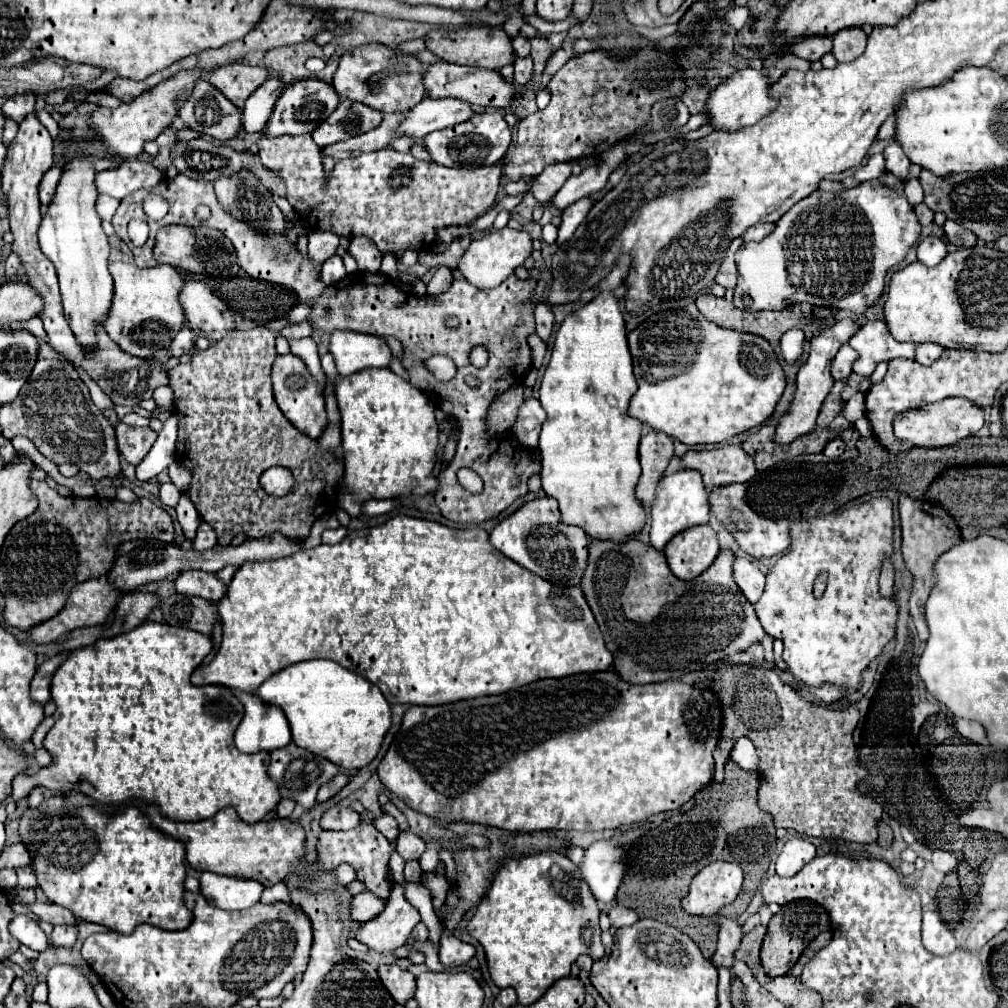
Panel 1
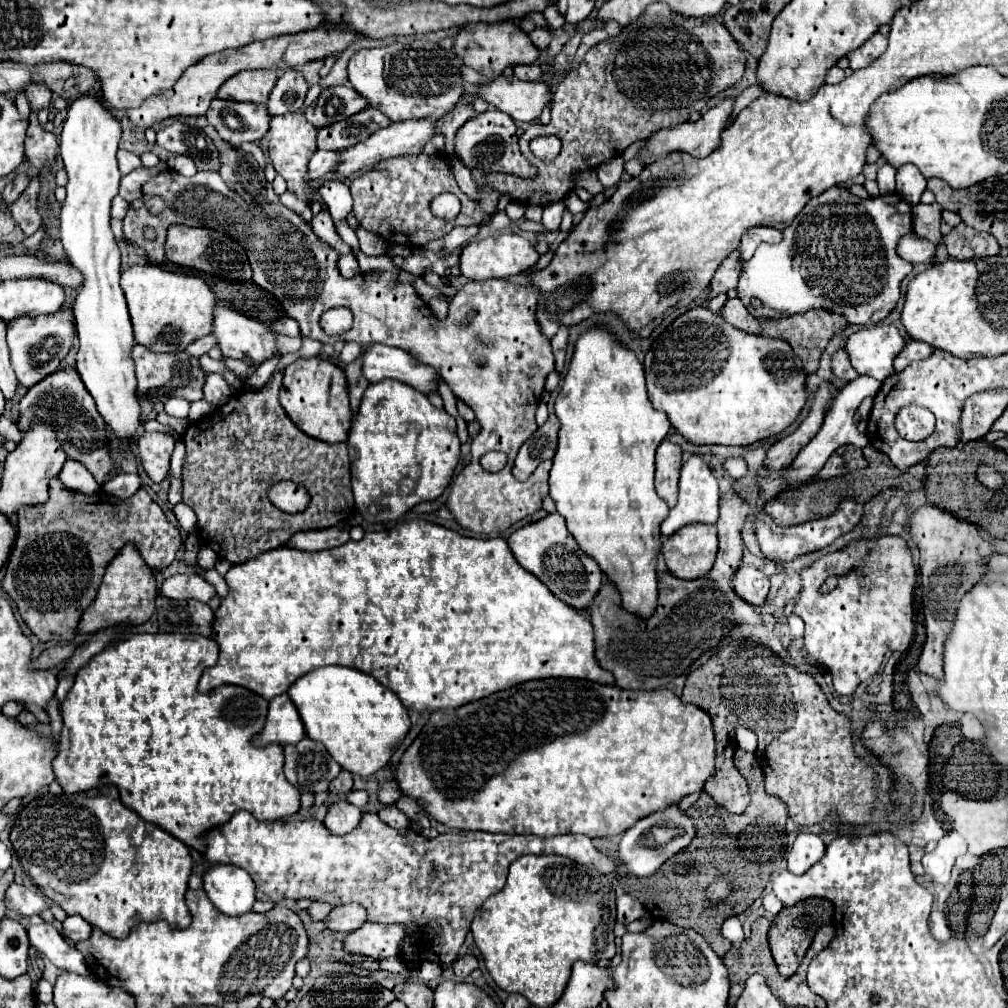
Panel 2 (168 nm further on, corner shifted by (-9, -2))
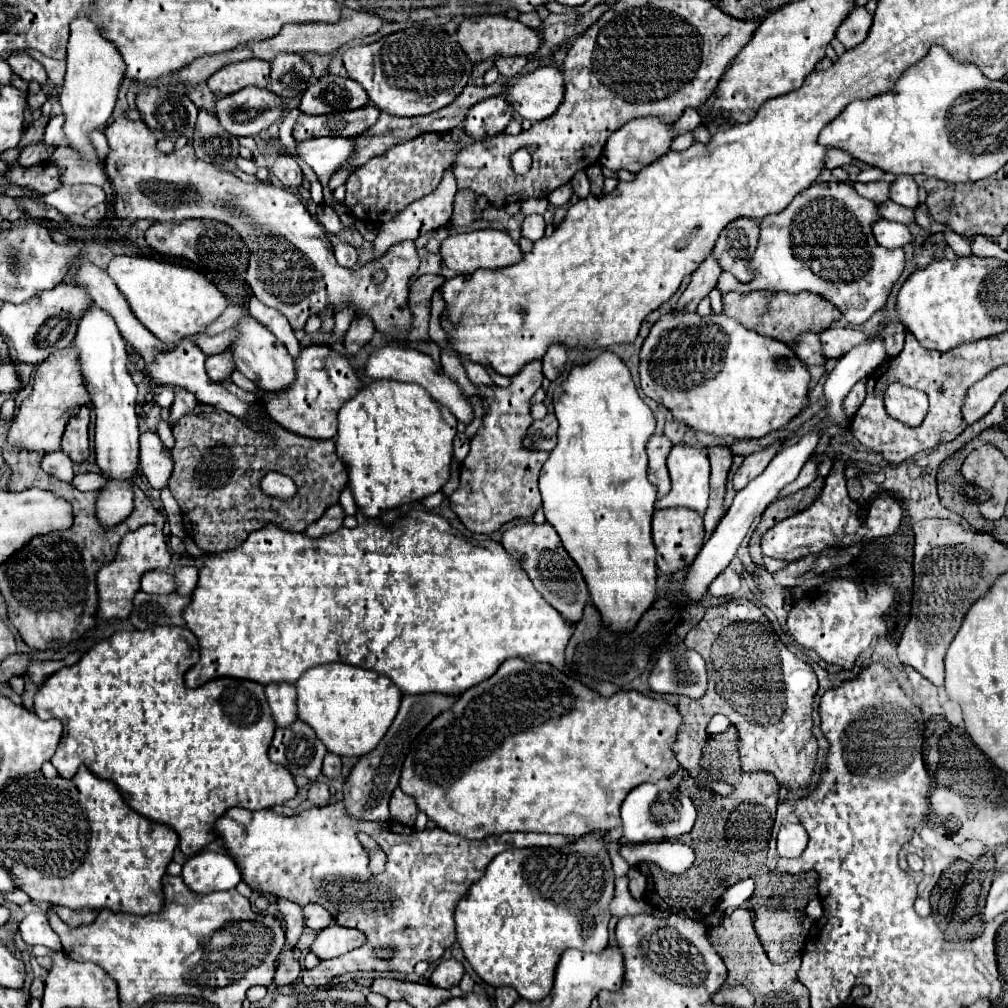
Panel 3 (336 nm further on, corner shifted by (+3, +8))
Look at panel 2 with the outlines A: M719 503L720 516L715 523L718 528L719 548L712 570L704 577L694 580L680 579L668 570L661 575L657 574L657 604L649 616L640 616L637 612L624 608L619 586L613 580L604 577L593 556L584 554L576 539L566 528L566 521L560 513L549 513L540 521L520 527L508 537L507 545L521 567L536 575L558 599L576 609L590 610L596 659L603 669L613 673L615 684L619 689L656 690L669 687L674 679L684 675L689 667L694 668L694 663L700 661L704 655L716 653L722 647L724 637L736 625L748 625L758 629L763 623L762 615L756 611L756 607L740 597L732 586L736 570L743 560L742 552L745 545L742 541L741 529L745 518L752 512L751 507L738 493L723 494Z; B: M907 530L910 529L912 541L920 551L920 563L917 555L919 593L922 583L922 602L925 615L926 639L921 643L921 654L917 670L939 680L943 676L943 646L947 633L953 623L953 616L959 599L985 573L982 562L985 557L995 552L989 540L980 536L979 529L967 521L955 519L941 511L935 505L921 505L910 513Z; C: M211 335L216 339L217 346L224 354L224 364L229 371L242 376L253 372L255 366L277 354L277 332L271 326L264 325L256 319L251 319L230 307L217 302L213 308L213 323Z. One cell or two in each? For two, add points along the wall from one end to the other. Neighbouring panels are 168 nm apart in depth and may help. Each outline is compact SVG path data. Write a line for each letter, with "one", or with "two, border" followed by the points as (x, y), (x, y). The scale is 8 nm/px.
A: two, border (604, 577), (596, 593), (588, 608)
B: one
C: two, border (224, 359), (227, 356), (244, 358), (255, 365)

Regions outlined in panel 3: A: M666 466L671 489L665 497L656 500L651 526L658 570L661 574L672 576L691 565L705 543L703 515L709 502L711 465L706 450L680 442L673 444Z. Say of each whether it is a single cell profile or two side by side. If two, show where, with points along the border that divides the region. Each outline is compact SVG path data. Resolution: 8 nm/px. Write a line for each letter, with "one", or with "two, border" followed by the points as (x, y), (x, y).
A: two, border (655, 510), (657, 508), (685, 506), (695, 510), (702, 516)

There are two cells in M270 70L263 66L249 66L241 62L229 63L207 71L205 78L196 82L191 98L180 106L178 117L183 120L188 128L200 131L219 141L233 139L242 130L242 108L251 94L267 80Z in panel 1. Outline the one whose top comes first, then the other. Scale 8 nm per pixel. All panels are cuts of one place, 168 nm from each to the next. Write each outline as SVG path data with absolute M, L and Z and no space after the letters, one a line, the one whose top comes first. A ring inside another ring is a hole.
M234 62L207 71L205 79L212 87L221 91L233 105L243 108L245 101L270 74L271 71L263 66L249 66Z
M205 78L196 82L191 98L180 106L178 117L191 130L221 142L233 139L242 130L242 108L233 105Z

